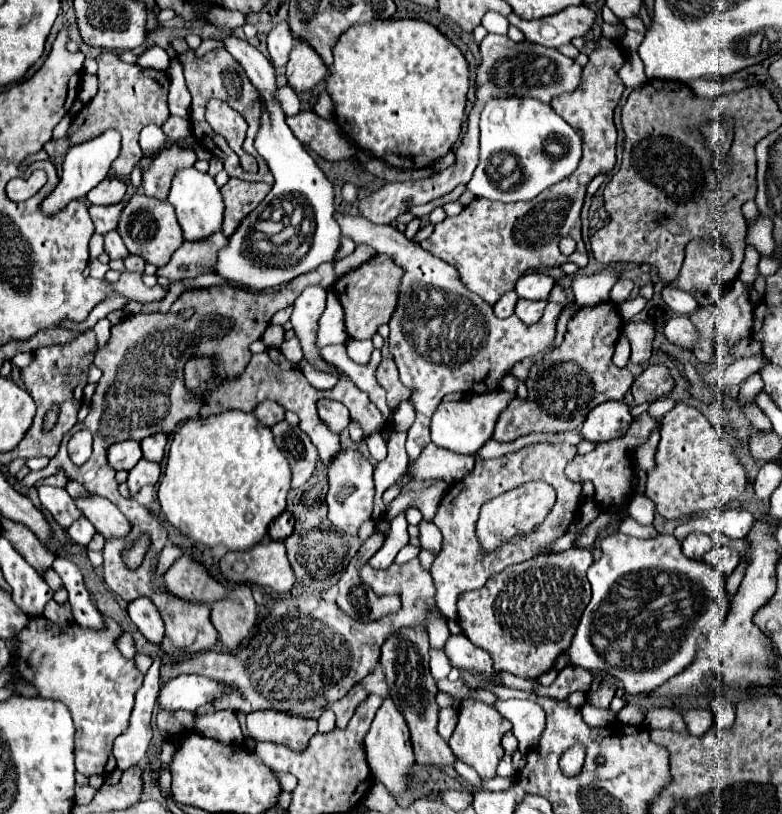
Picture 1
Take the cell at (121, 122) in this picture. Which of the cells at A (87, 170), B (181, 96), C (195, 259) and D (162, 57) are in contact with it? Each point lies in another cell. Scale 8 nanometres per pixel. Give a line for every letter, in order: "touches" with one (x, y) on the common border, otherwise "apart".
A: touches (97, 136)
B: touches (168, 92)
C: apart
D: touches (150, 68)

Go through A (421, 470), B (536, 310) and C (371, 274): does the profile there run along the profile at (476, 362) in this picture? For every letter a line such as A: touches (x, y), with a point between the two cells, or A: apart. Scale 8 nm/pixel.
A: touches (420, 453)
B: touches (533, 323)
C: touches (400, 280)

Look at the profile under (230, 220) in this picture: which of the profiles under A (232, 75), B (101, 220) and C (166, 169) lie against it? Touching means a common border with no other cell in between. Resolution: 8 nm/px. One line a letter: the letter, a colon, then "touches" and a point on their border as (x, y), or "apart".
A: touches (251, 181)
B: apart
C: apart

